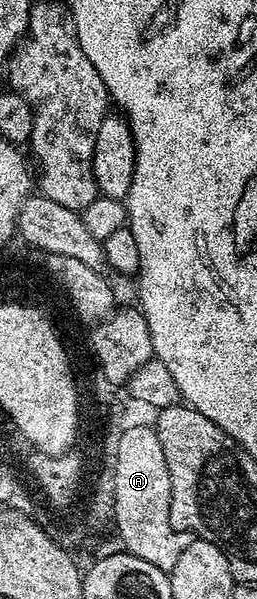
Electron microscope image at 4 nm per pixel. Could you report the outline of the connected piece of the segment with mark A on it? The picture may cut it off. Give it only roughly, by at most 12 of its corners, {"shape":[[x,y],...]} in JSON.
{"shape":[[156,429],[116,435],[115,533],[170,572],[187,548],[171,528],[171,476]]}

